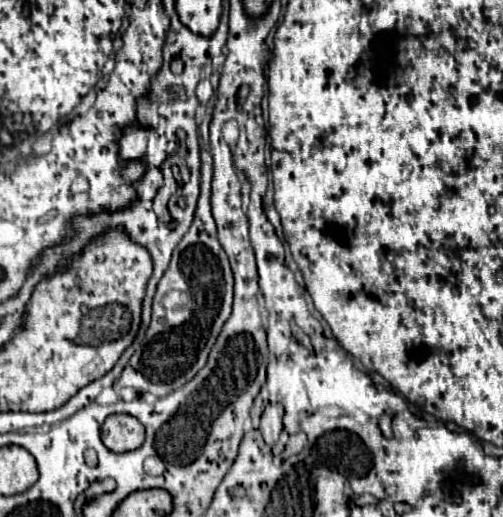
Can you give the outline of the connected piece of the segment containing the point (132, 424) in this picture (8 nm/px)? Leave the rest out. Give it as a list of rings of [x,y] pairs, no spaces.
[[[110,415],[100,427],[102,443],[114,453],[134,451],[144,443],[144,427],[132,415]]]

